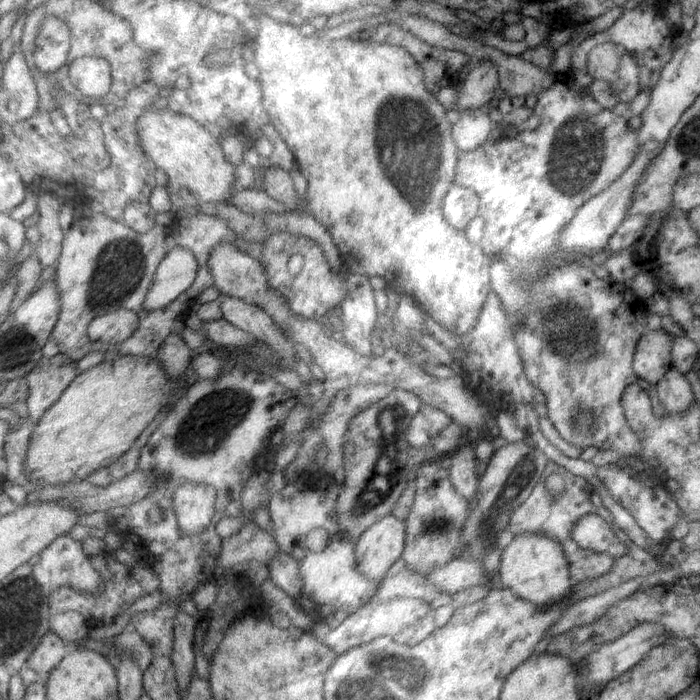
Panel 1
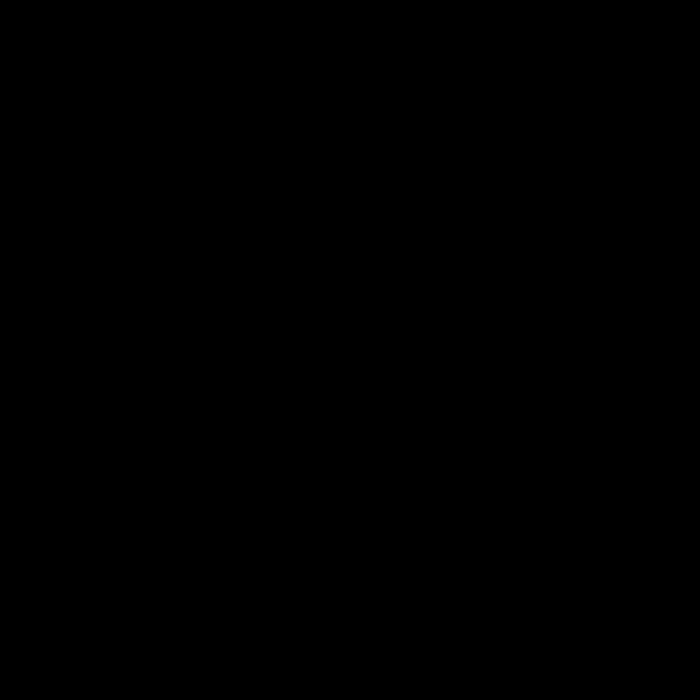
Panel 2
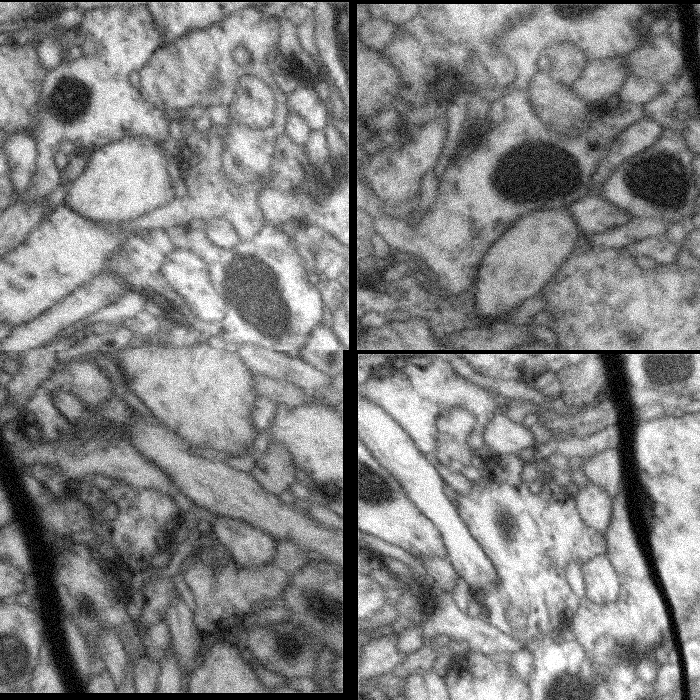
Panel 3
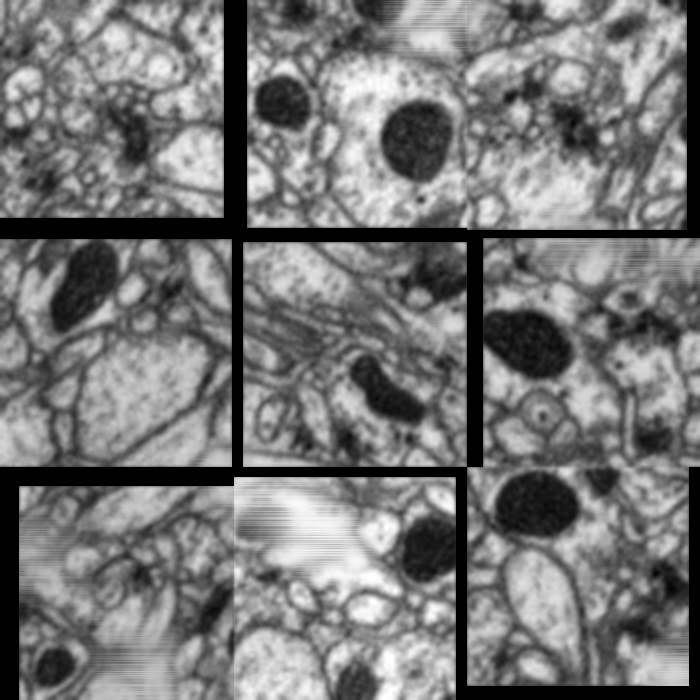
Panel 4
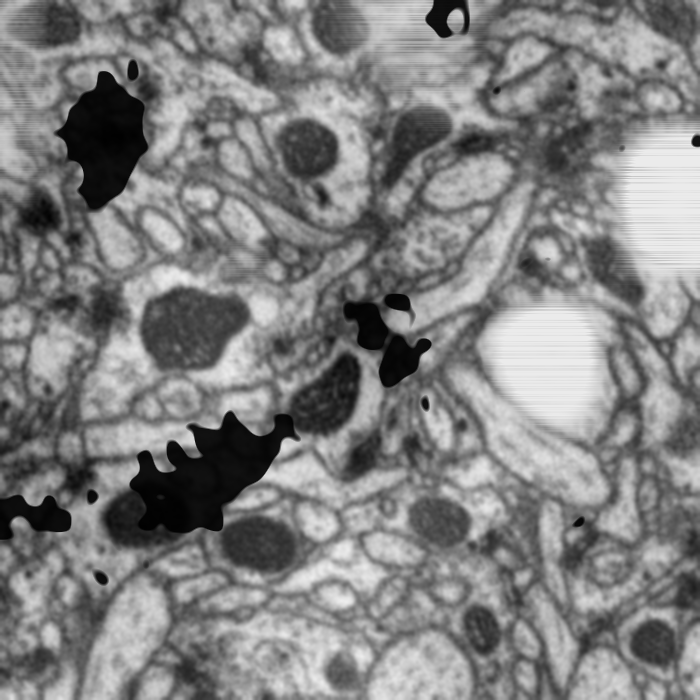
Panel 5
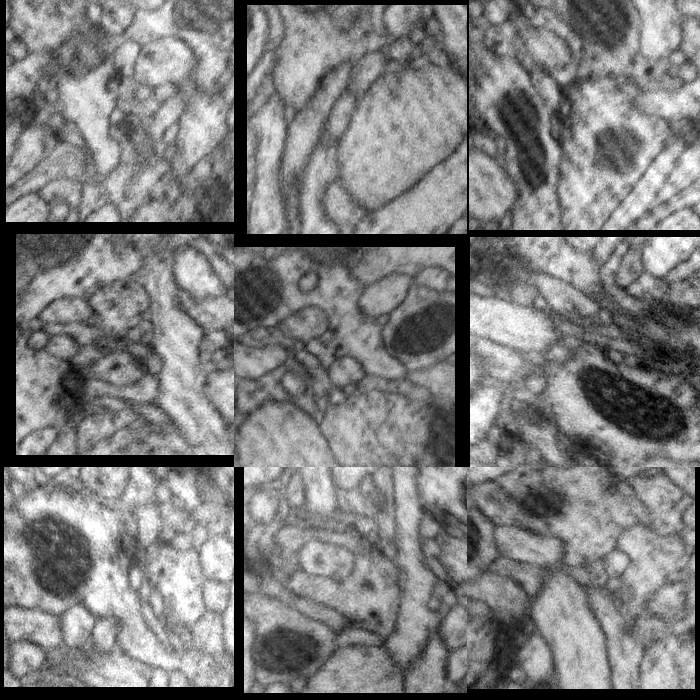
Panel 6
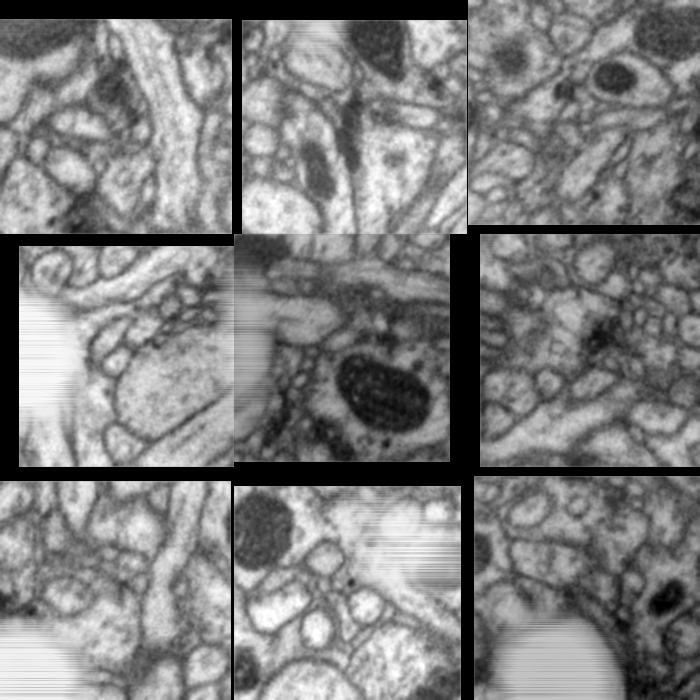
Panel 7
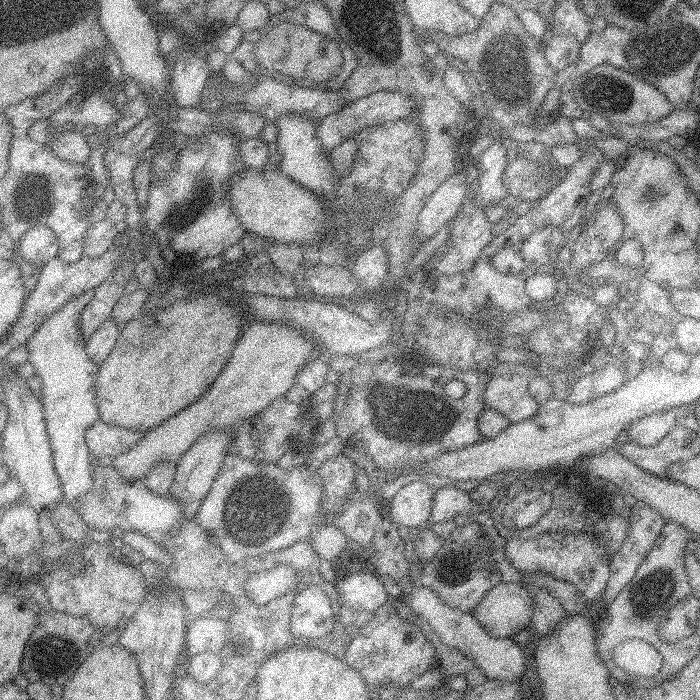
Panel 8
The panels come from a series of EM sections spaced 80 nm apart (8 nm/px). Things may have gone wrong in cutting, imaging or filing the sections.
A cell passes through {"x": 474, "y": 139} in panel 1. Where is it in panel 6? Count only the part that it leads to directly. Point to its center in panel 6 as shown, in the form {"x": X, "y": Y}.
{"x": 29, "y": 149}

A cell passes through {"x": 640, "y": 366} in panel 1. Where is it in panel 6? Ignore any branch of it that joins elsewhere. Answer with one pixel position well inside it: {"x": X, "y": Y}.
{"x": 218, "y": 558}

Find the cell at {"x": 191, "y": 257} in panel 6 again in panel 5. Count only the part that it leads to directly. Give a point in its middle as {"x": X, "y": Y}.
{"x": 524, "y": 55}

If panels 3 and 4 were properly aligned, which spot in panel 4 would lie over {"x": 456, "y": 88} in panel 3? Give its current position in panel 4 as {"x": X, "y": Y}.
{"x": 638, "y": 444}

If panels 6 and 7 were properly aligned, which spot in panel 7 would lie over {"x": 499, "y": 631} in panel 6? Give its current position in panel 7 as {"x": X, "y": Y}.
{"x": 487, "y": 642}

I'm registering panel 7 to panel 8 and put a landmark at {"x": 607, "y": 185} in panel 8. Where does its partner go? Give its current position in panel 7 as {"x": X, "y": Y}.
{"x": 611, "y": 173}

